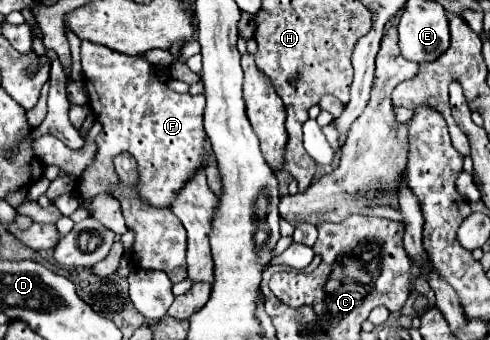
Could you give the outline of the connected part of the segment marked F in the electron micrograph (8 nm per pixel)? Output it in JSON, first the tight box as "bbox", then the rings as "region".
{"bbox":[77,42,207,206],"region":[[[81,42],[81,66],[83,66],[83,80],[89,94],[89,106],[93,114],[101,120],[103,132],[97,136],[97,158],[93,164],[85,168],[85,172],[79,178],[77,192],[83,200],[91,200],[99,192],[109,192],[109,186],[117,182],[115,170],[113,170],[113,158],[121,152],[129,152],[137,164],[139,164],[139,194],[145,202],[153,206],[167,206],[175,200],[177,192],[191,180],[191,176],[197,170],[203,170],[207,164],[205,154],[205,130],[203,130],[203,108],[205,108],[205,96],[191,96],[191,94],[179,94],[167,86],[167,82],[159,80],[155,74],[155,66],[149,64],[143,56],[125,56],[119,52],[113,52],[105,46]]]}

